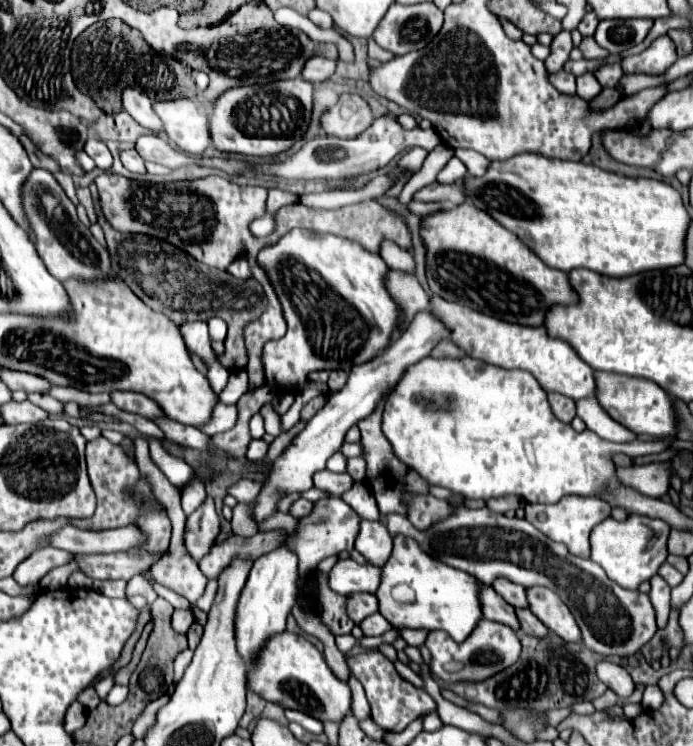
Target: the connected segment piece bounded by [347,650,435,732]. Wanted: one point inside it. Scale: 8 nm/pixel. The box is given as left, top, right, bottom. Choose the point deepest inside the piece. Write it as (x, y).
(394, 702)

